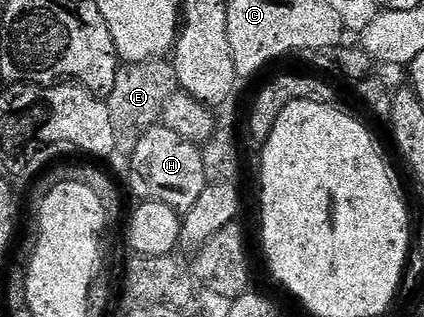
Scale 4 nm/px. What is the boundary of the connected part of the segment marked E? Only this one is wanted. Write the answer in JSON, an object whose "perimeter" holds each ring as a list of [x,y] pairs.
{"perimeter":[[[157,58],[133,64],[124,62],[117,67],[114,86],[106,94],[106,103],[114,122],[119,155],[124,155],[124,158],[131,157],[142,134],[146,134],[161,123],[167,100],[179,88],[178,74],[175,73],[175,66],[171,59]]]}

